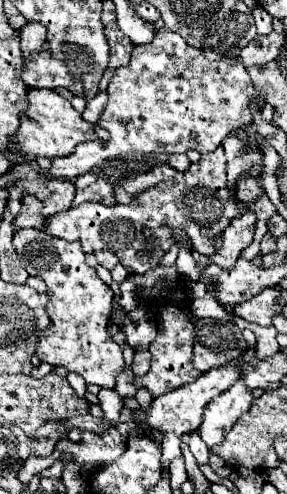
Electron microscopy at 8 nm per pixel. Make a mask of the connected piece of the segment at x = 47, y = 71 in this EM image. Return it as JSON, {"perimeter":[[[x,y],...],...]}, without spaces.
{"perimeter":[[[45,42],[39,54],[33,54],[31,62],[25,64],[25,70],[21,74],[21,79],[29,88],[59,88],[65,86],[73,96],[85,96],[81,90],[81,82],[69,74],[69,68],[63,62],[57,60],[47,60],[49,54],[49,44]]]}

